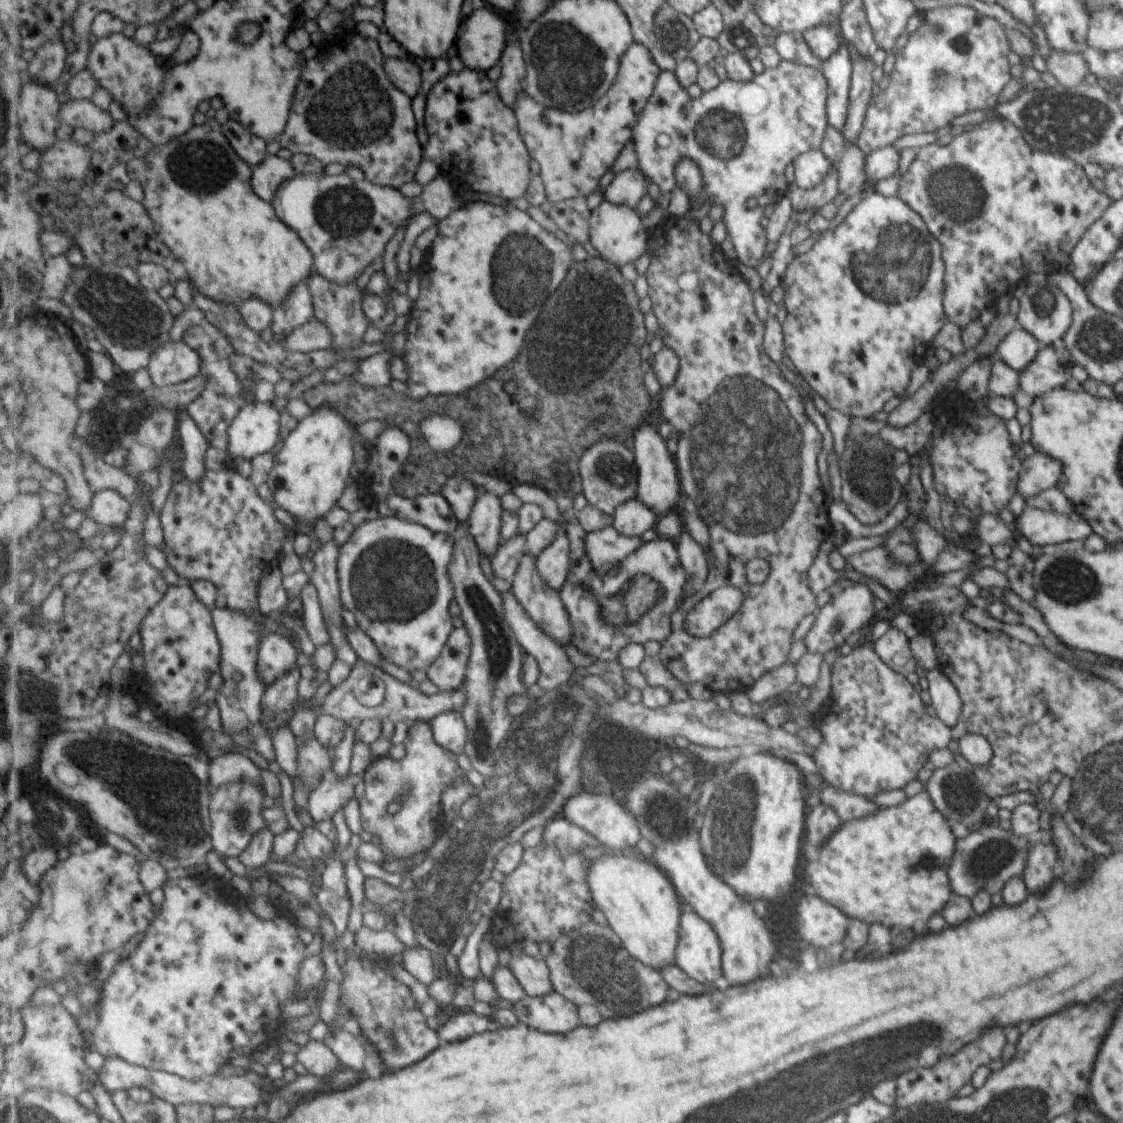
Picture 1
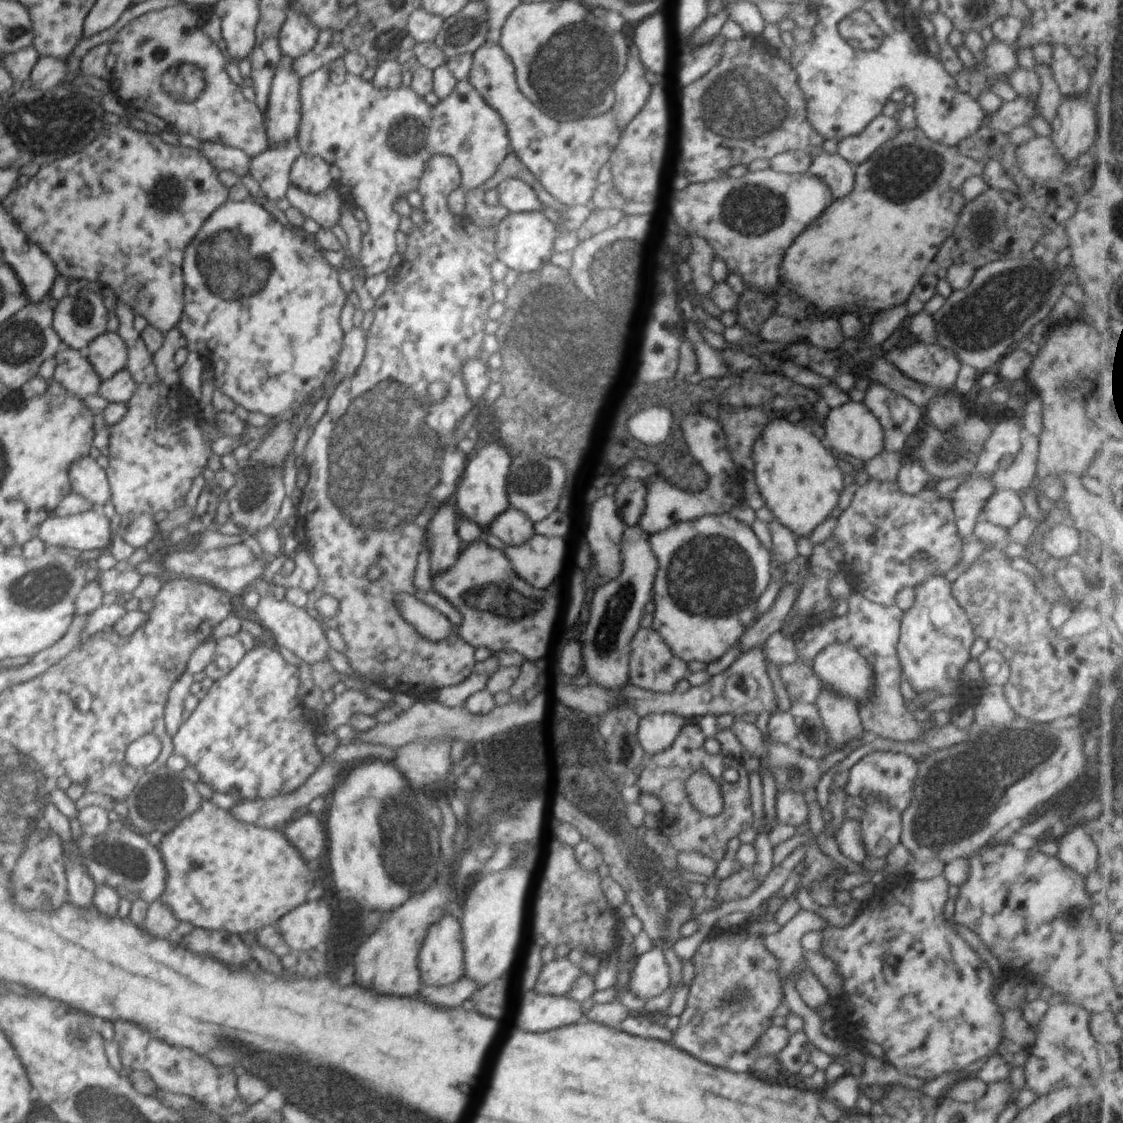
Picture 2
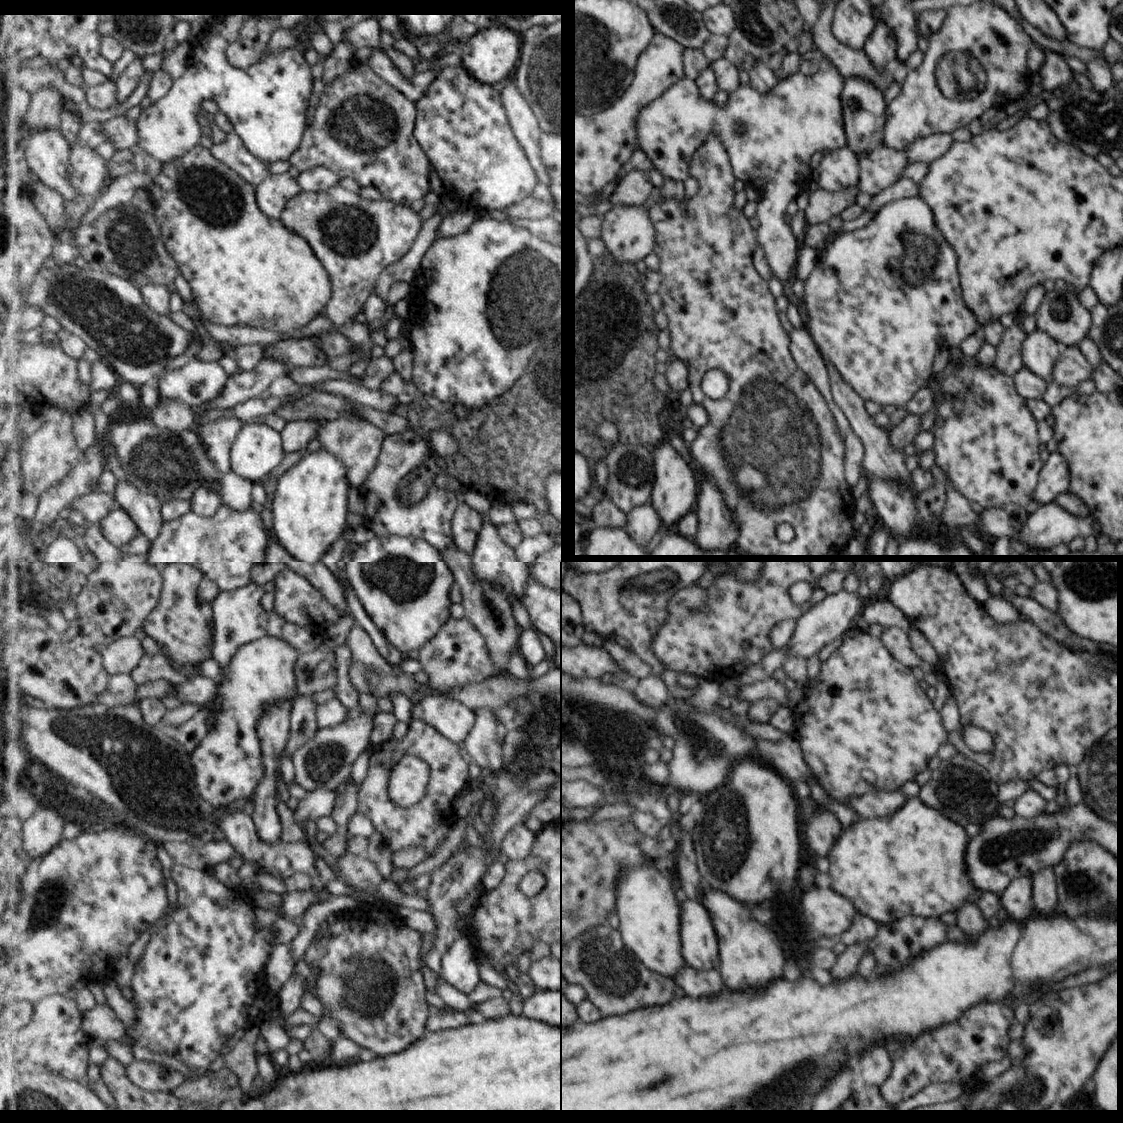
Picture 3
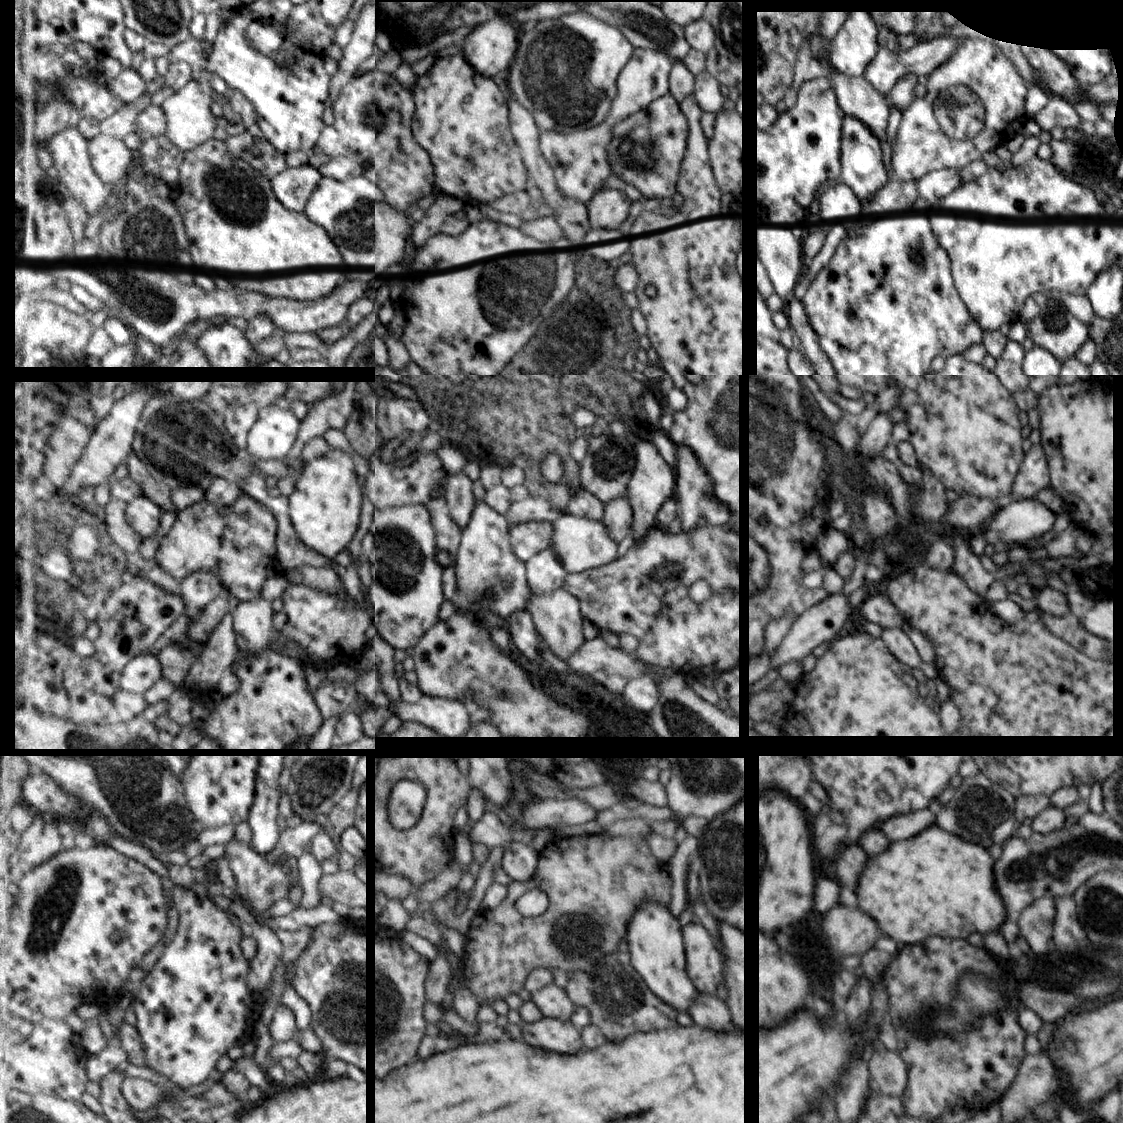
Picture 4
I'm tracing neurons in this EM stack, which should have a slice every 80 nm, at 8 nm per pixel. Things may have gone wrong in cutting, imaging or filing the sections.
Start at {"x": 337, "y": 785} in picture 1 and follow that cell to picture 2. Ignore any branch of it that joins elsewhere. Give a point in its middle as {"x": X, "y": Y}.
{"x": 790, "y": 808}

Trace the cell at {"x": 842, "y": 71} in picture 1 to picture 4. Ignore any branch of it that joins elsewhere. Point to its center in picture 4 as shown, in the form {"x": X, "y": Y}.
{"x": 862, "y": 162}

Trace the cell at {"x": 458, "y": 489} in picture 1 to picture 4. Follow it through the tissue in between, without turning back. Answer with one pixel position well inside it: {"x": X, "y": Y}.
{"x": 459, "y": 488}

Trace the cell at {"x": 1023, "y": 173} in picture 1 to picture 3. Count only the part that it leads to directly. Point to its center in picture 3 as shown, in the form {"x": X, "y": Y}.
{"x": 1020, "y": 207}

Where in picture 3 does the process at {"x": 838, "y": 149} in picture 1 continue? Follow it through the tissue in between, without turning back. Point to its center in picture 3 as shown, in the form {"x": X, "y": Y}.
{"x": 879, "y": 169}

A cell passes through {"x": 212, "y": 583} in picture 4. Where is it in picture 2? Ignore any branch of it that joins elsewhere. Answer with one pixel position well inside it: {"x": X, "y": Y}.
{"x": 934, "y": 642}

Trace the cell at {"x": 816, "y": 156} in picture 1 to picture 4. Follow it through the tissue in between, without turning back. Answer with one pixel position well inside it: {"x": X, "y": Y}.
{"x": 838, "y": 208}

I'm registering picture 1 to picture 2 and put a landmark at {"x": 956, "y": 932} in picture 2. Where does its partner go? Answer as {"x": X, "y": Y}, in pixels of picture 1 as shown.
{"x": 159, "y": 933}

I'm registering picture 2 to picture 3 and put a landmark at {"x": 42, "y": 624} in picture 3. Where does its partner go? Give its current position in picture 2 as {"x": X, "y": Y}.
{"x": 1075, "y": 637}

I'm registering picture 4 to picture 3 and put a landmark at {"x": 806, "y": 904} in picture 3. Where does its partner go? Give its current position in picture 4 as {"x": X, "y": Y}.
{"x": 822, "y": 922}

